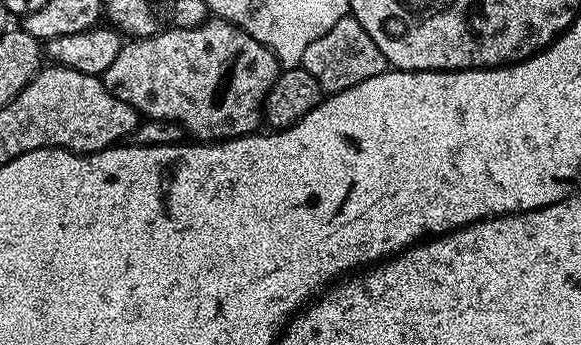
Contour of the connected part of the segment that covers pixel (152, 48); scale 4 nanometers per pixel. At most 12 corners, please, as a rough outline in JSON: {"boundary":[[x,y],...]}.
{"boundary":[[218,18],[131,38],[101,77],[199,142],[249,136],[281,71]]}

